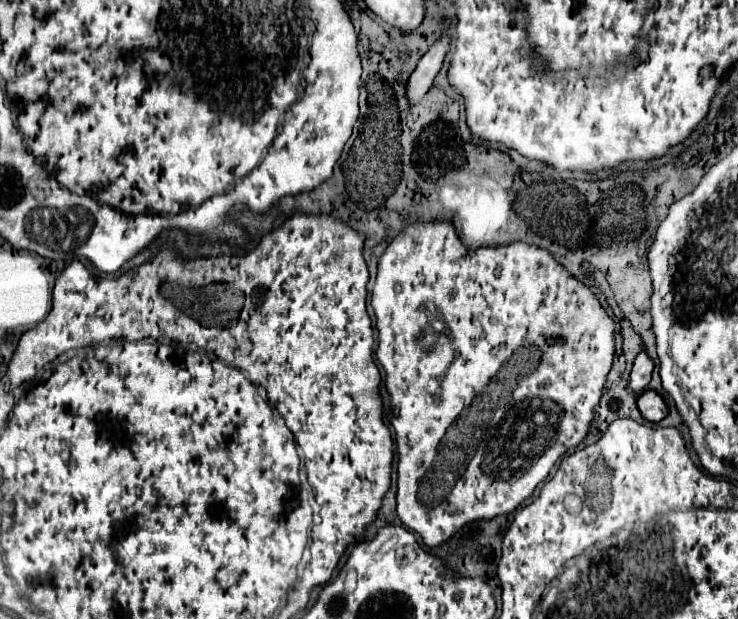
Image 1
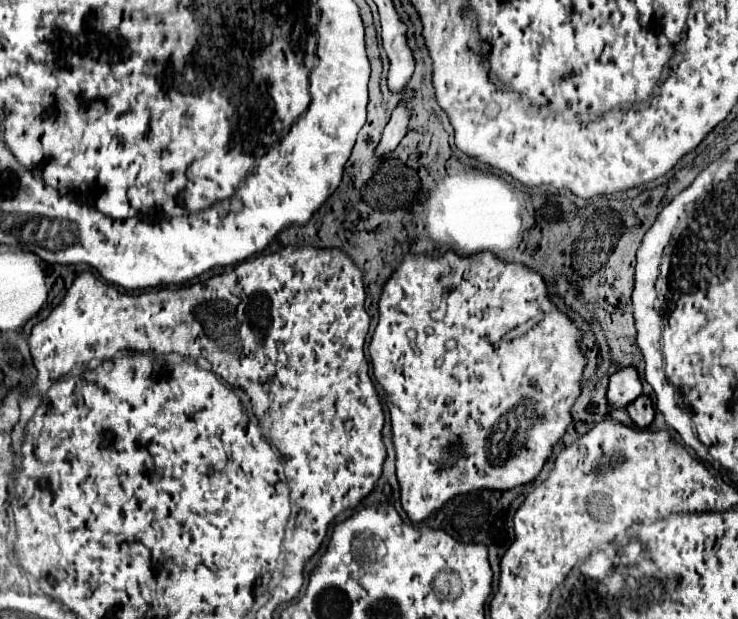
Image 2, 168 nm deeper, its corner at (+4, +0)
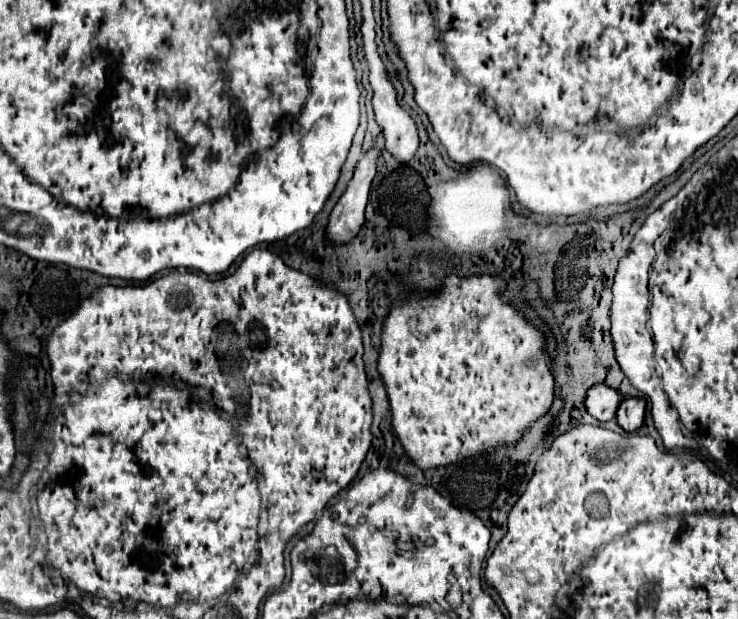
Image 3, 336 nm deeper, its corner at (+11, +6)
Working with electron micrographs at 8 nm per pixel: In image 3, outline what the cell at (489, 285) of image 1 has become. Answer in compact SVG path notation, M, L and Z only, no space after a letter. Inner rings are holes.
M448 276L444 280L444 286L440 288L438 294L432 296L412 296L408 300L396 300L392 304L390 316L384 322L382 328L382 348L380 348L380 358L378 358L378 372L384 380L384 386L388 390L390 406L392 406L392 424L398 440L402 442L408 458L420 466L422 470L434 468L434 466L446 466L450 462L458 462L466 456L474 454L488 454L500 444L514 444L520 440L524 428L528 428L528 422L534 422L546 412L552 404L554 398L554 376L548 368L548 354L544 346L544 336L536 328L532 328L524 316L520 316L512 306L504 304L500 294L504 290L504 282L494 276L472 276L472 278L462 278L458 280L456 276Z

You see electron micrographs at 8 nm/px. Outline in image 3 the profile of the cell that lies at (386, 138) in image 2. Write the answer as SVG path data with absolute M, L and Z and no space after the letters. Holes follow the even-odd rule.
M372 148L364 154L364 158L358 162L356 172L352 180L348 182L346 192L334 206L328 226L326 226L326 240L330 244L348 244L350 240L356 238L360 228L364 226L364 208L368 204L368 192L370 192L370 182L376 174L376 158L380 150Z

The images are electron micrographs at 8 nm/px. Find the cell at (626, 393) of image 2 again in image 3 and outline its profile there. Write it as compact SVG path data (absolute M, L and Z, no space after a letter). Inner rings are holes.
M596 384L592 390L588 390L584 406L590 416L594 416L598 422L608 422L616 416L616 408L620 404L620 392L614 388L608 388L606 384Z

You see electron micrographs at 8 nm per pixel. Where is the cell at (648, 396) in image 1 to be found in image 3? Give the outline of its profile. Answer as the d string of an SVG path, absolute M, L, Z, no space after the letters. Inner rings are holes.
M640 398L622 400L616 410L616 420L618 420L620 428L626 432L638 430L644 420L644 400L640 400Z

